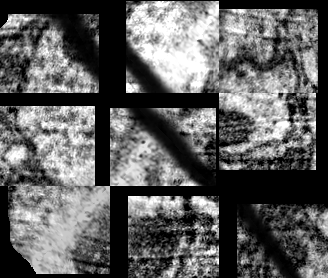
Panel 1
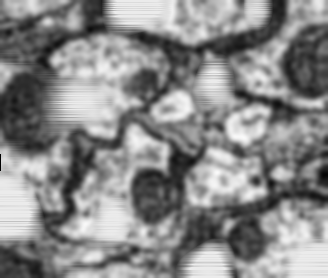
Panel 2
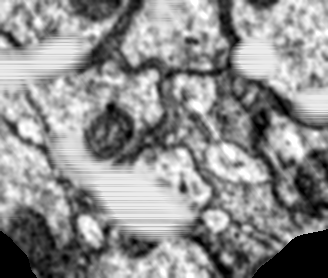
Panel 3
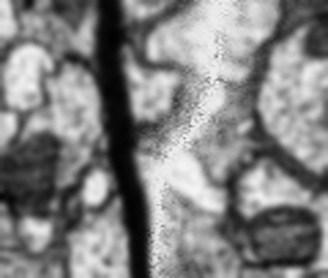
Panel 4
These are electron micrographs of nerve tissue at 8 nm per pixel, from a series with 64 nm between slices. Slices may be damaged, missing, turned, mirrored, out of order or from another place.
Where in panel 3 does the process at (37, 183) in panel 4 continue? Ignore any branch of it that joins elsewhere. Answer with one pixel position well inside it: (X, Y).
(35, 209)

